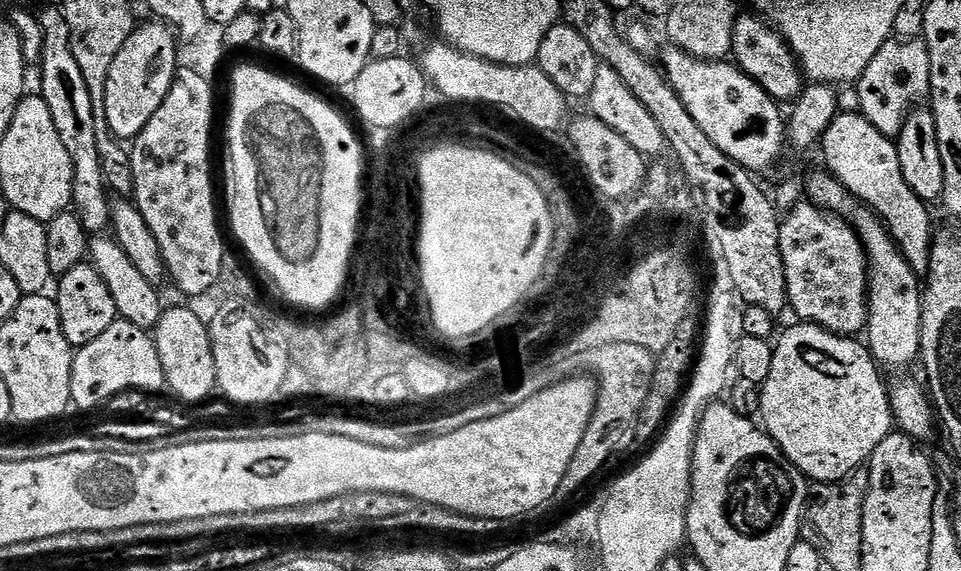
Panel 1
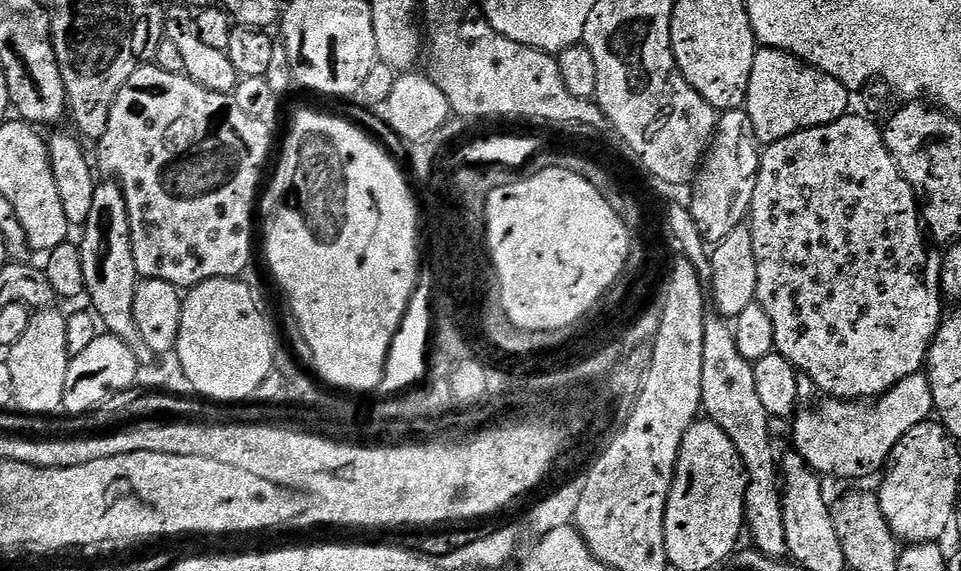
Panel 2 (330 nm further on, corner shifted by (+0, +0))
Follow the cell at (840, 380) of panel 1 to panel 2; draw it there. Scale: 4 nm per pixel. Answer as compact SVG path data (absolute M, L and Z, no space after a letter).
M923 371L902 378L902 382L875 402L835 398L823 402L825 404L817 403L812 406L817 408L801 411L795 417L792 440L796 444L793 445L813 472L824 478L837 476L840 480L864 480L876 471L879 473L891 460L896 443L934 412L932 384Z

